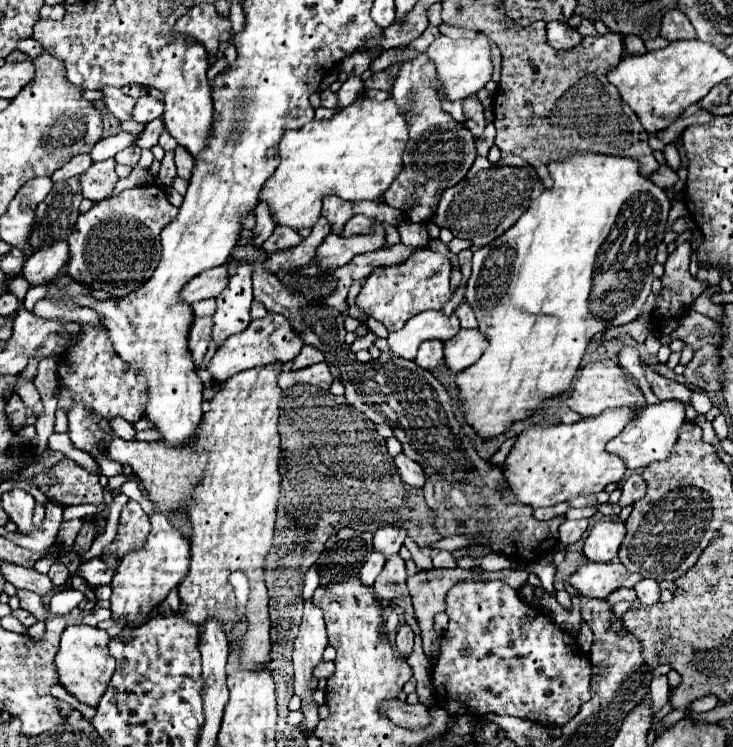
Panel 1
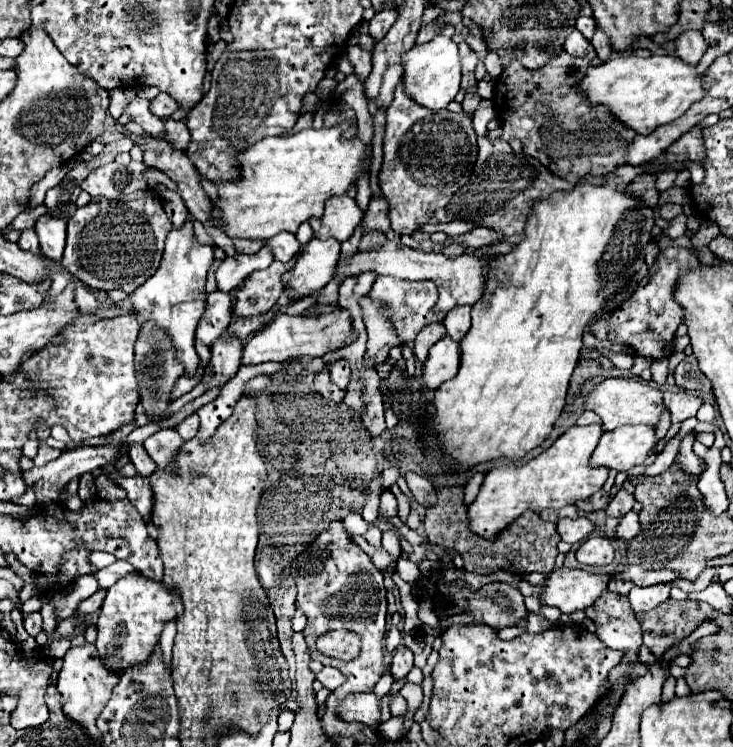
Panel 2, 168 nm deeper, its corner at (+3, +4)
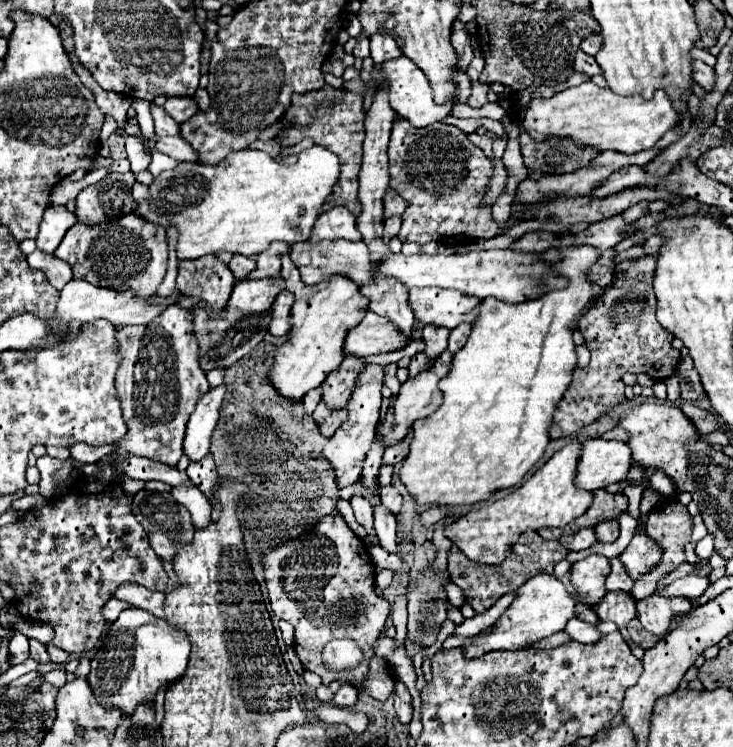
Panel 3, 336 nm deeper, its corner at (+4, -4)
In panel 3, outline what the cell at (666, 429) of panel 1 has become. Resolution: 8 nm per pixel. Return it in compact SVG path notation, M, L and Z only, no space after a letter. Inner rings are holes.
M589 439L583 443L575 483L581 489L595 491L611 483L625 481L631 465L633 457L627 443Z

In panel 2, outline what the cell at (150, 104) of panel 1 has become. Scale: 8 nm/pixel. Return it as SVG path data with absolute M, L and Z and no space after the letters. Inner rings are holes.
M158 93L158 97L152 101L152 113L158 117L170 117L178 109L178 103L168 93Z

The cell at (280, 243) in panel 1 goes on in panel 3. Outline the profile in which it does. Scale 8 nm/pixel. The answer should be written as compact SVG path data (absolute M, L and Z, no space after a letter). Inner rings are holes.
M285 255L281 259L281 275L287 283L287 289L295 295L293 303L293 323L291 323L291 337L285 345L277 349L273 373L269 373L271 383L283 397L291 399L303 399L305 393L325 381L325 377L337 369L343 361L343 341L347 335L347 329L357 325L361 321L361 315L367 311L367 303L359 293L359 287L349 281L347 277L331 277L316 285L303 285L299 269L293 265L291 257Z

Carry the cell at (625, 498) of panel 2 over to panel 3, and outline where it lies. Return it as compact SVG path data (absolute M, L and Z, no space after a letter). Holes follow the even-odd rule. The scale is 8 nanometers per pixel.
M601 521L601 525L595 527L595 533L597 533L597 541L601 543L615 541L619 537L619 521Z

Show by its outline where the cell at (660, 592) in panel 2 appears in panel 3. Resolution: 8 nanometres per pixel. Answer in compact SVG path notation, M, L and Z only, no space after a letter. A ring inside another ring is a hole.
M651 595L641 601L635 601L635 607L637 607L637 615L639 615L641 625L649 633L655 633L655 635L661 635L667 631L667 625L675 613L683 613L683 611L693 609L693 605L687 599L659 597L659 595Z

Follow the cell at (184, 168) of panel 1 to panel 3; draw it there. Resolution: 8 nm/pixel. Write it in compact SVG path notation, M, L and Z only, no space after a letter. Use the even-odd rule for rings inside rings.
M151 105L151 115L155 121L155 133L157 135L179 135L179 123L173 121L161 107Z

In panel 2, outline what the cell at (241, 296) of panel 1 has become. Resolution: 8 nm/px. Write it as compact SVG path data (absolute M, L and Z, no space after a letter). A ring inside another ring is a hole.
M232 337L230 341L218 339L212 347L212 359L206 369L210 377L206 391L228 383L238 373L240 361L242 361L242 343L236 337Z

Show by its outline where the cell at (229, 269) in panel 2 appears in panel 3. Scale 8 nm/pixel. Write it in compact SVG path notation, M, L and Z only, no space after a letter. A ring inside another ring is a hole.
M273 243L269 249L259 253L257 257L257 269L249 273L247 279L265 279L265 277L275 277L281 271L281 255L289 253L291 247L285 243Z

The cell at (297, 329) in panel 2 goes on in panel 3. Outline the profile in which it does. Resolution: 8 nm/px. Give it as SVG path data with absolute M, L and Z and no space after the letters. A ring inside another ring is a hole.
M367 311L361 323L347 331L345 343L343 343L343 355L345 357L379 355L379 353L401 349L405 345L407 345L407 339L395 329L391 321Z

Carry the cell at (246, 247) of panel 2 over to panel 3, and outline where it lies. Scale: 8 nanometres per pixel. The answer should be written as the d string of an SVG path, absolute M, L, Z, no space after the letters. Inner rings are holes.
M233 255L229 269L237 279L245 279L249 271L255 269L255 257L245 257L245 255Z

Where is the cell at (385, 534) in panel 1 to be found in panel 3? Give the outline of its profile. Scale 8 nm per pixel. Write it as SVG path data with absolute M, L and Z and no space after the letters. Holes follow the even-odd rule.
M381 487L379 489L381 491L381 503L393 513L393 515L397 515L399 513L399 509L401 509L401 493L395 489L395 487Z

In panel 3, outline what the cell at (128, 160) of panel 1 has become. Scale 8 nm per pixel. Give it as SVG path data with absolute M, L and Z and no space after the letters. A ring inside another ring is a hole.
M127 135L125 137L125 149L127 149L127 157L133 173L139 173L139 171L145 171L151 163L151 155L145 151L143 147L143 139L141 137L131 137Z

